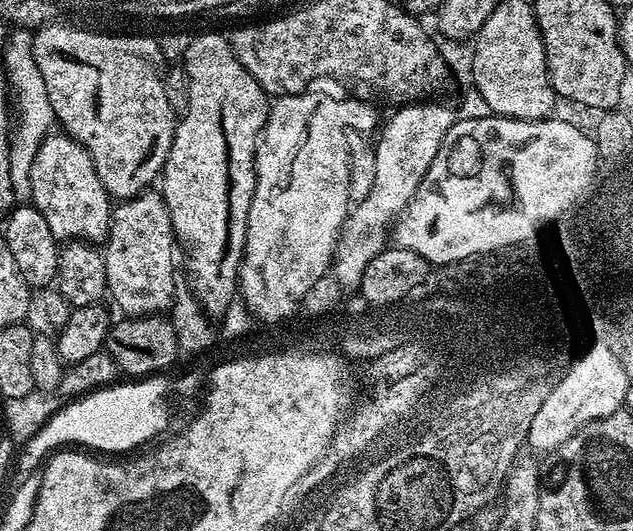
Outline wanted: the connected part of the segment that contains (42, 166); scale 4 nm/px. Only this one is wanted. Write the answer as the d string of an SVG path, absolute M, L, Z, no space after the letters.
M61 130L51 131L50 135L45 136L40 142L40 146L36 150L36 158L32 162L30 171L30 200L34 208L44 216L58 242L68 240L102 242L110 233L112 197L104 190L88 150L84 150L84 146L80 146L80 142L76 142Z

